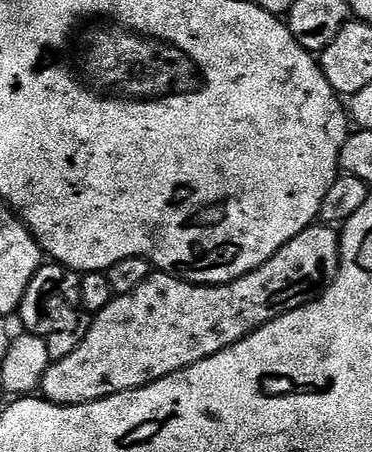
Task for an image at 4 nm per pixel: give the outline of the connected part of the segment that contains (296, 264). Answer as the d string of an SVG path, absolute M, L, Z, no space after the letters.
M314 224L299 232L295 240L283 244L283 248L279 248L271 260L247 276L231 280L226 286L196 286L194 282L185 282L176 274L154 272L147 280L143 280L143 284L139 284L139 288L135 288L135 292L114 297L113 302L103 308L103 312L92 315L93 323L91 332L87 332L87 340L83 340L83 344L79 344L71 356L58 362L50 361L39 387L40 393L46 402L74 406L163 380L163 376L171 376L191 364L199 364L199 360L207 360L207 356L223 352L263 324L314 302L332 284L339 271L341 240L338 231L331 226Z

